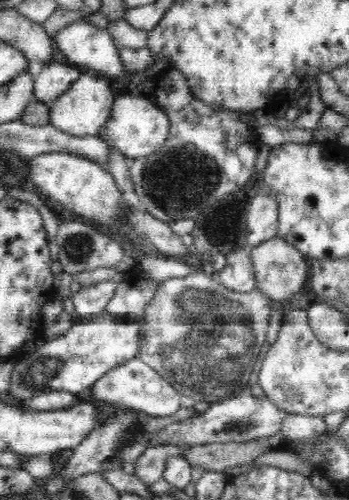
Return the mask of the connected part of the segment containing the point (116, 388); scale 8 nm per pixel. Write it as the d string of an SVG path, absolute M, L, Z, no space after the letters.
M139 357L118 365L108 371L106 376L96 381L92 387L94 396L102 403L108 403L120 410L138 410L156 417L171 416L180 409L182 395L173 382L165 381L154 369Z

